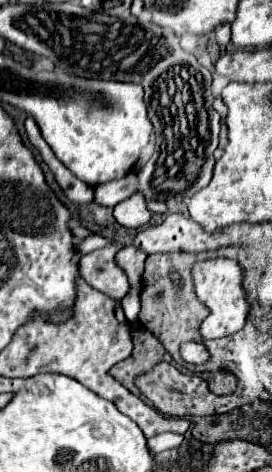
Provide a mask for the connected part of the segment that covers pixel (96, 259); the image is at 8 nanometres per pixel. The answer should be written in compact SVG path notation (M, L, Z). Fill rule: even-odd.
M110 245L80 257L82 279L92 289L110 295L112 299L120 299L128 293L128 275L116 263L116 253L120 249L122 245Z

